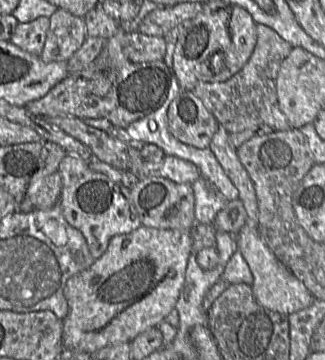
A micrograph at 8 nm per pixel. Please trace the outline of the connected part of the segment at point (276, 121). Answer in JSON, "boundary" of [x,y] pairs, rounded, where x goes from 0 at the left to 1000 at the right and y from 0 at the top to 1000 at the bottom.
{"boundary":[[[791,67],[791,119],[754,183],[692,228],[615,228],[594,247],[628,294],[705,369],[745,367],[797,350],[831,350],[843,364],[902,358],[858,300],[849,222],[868,172],[898,128],[825,72]]]}

